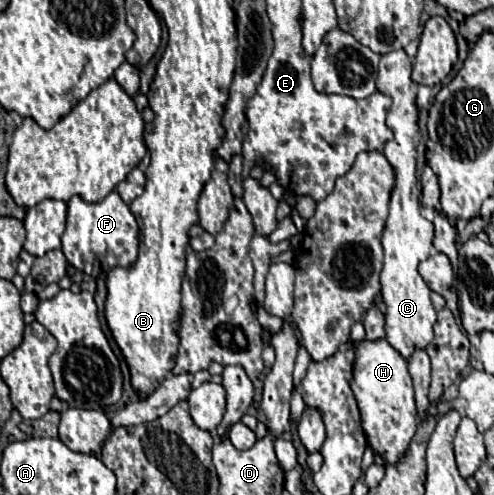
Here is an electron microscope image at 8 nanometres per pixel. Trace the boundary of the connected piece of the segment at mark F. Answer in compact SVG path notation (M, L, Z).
M111 191L103 201L89 203L81 197L71 197L67 209L67 229L63 233L63 253L67 261L89 275L107 273L109 269L121 265L129 267L137 259L139 247L139 227L135 215L129 211L119 193Z

